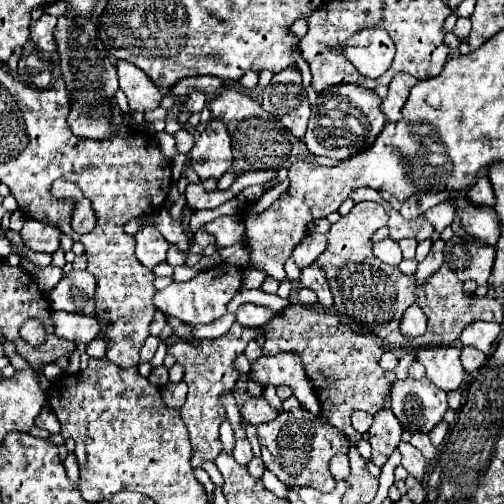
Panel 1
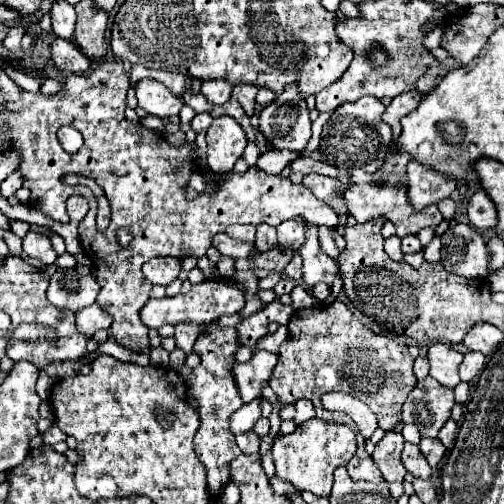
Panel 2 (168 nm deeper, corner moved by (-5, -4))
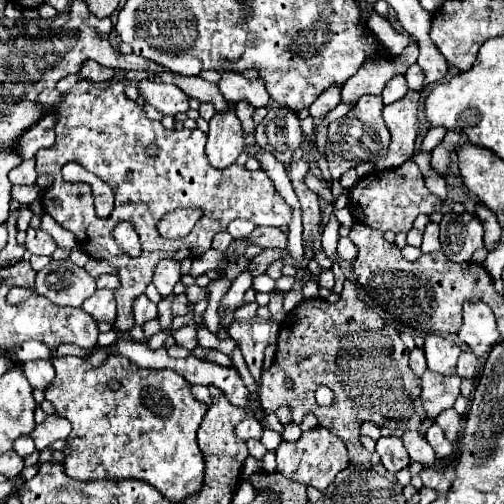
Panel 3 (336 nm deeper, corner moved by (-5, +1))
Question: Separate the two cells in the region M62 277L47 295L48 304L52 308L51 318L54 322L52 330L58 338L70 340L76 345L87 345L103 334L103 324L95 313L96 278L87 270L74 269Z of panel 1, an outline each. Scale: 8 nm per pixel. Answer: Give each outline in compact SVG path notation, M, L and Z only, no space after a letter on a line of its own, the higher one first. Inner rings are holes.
M73 269L62 277L47 295L52 311L96 315L96 278L93 274L87 270Z
M52 311L55 336L74 342L76 345L89 344L103 334L103 324L96 315L83 315L74 312Z

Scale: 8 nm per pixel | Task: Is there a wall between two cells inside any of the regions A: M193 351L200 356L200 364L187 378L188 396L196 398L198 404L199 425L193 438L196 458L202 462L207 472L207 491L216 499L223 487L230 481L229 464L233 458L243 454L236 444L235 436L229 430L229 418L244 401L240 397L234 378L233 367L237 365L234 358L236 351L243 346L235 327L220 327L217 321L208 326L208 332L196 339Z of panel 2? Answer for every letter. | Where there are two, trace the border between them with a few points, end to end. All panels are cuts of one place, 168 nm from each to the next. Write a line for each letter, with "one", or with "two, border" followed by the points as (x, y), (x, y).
A: one

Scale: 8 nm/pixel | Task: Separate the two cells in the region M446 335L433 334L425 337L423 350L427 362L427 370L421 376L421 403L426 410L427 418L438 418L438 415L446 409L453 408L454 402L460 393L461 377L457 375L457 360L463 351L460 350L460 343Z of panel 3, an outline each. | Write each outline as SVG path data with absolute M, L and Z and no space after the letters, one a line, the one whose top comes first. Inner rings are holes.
M433 334L425 337L423 350L427 362L427 370L440 375L456 375L457 374L457 360L463 351L460 350L460 343L446 335Z
M426 370L421 376L421 403L426 410L427 418L438 418L446 409L453 408L460 393L461 377L440 375Z

